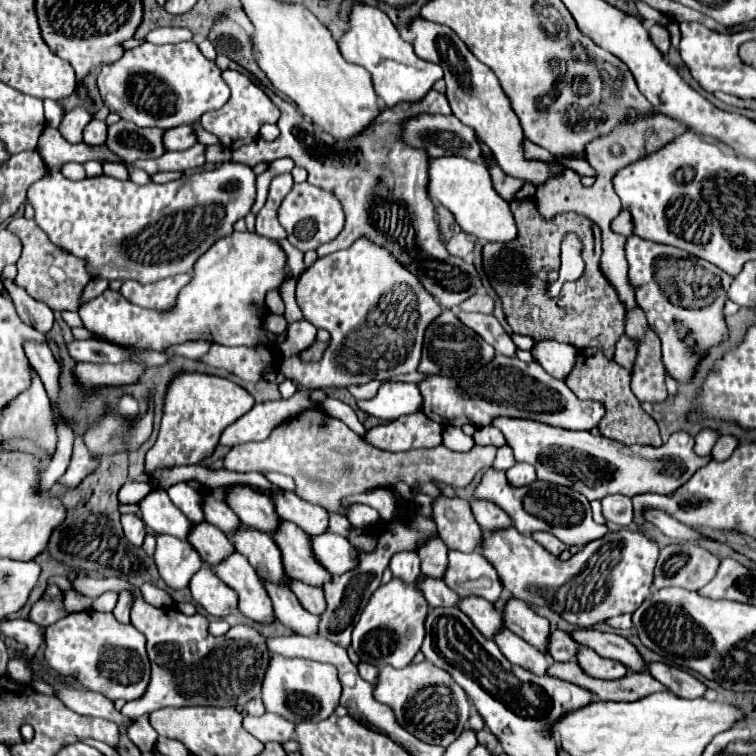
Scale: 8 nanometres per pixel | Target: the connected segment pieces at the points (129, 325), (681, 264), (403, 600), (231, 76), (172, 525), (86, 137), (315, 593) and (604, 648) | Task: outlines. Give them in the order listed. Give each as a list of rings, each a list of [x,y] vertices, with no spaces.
[[[233,233],[229,237],[219,239],[193,267],[191,281],[179,291],[175,305],[169,311],[157,311],[157,309],[143,309],[133,303],[129,303],[119,291],[105,289],[97,299],[89,301],[79,309],[79,317],[83,321],[83,327],[97,335],[101,341],[121,345],[129,351],[167,351],[171,345],[179,345],[185,341],[209,341],[209,343],[221,343],[227,347],[259,347],[269,345],[271,349],[277,345],[275,335],[265,329],[265,321],[269,315],[269,309],[265,305],[265,293],[269,289],[277,289],[283,279],[283,267],[285,267],[285,253],[283,249],[257,233]]]
[[[629,235],[625,243],[629,283],[635,289],[637,305],[645,311],[649,327],[663,343],[663,363],[675,381],[687,383],[705,351],[727,339],[723,303],[731,277],[715,265],[671,245],[645,241]]]
[[[391,579],[387,585],[381,585],[371,595],[367,607],[361,613],[359,623],[353,629],[353,649],[355,649],[355,653],[361,657],[361,661],[373,663],[375,667],[383,667],[383,665],[391,665],[395,669],[407,667],[413,661],[413,657],[417,655],[417,651],[421,647],[421,641],[425,637],[423,621],[425,621],[427,613],[429,613],[429,605],[423,599],[423,595],[417,591],[417,581],[413,581],[413,583],[407,585],[401,579]]]
[[[225,69],[223,71],[223,79],[225,83],[229,85],[231,89],[231,97],[229,101],[217,109],[217,111],[207,111],[203,117],[201,117],[201,125],[219,137],[221,145],[235,151],[237,147],[243,147],[247,143],[253,143],[257,137],[259,137],[259,129],[261,125],[265,123],[277,123],[279,119],[279,109],[277,105],[265,95],[265,91],[261,87],[257,87],[247,75],[243,73],[237,73],[237,71],[231,71],[231,69]]]
[[[153,489],[139,501],[139,515],[153,533],[167,533],[179,539],[187,539],[191,521],[169,501],[171,499],[165,489]]]
[[[93,121],[83,131],[83,141],[89,145],[103,145],[107,139],[107,125],[105,121]]]
[[[291,581],[289,583],[291,591],[297,595],[299,603],[313,615],[321,615],[325,611],[325,597],[323,597],[323,589],[321,587],[309,587],[301,581]]]
[[[577,629],[577,631],[573,631],[573,639],[579,645],[591,647],[601,657],[621,661],[625,667],[629,667],[633,671],[645,671],[645,663],[643,663],[641,655],[625,637],[619,637],[615,633],[595,631],[595,629]]]

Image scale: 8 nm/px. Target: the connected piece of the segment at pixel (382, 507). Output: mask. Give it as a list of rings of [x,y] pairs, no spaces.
[[[378,487],[363,494],[352,495],[343,499],[342,504],[362,503],[377,510],[382,521],[390,521],[397,508],[397,499],[393,492]]]

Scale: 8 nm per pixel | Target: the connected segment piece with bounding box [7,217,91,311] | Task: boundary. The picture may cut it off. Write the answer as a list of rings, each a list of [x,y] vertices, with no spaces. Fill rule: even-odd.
[[[17,217],[7,225],[7,231],[17,235],[23,243],[23,253],[17,261],[17,277],[13,283],[21,289],[25,289],[33,299],[49,305],[53,311],[77,311],[79,309],[79,295],[83,287],[91,281],[87,265],[81,263],[79,257],[55,247],[45,231],[37,227],[33,219]]]

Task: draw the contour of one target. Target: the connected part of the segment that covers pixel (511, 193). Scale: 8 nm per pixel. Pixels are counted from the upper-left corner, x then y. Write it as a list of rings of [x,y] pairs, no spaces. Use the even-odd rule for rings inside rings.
[[[491,159],[491,161],[485,161],[487,169],[489,169],[489,175],[491,175],[491,181],[493,181],[493,187],[495,191],[505,199],[505,201],[511,201],[515,197],[515,193],[519,191],[521,187],[521,179],[513,179],[511,175],[505,175],[501,171],[501,167],[497,167],[497,161]]]

